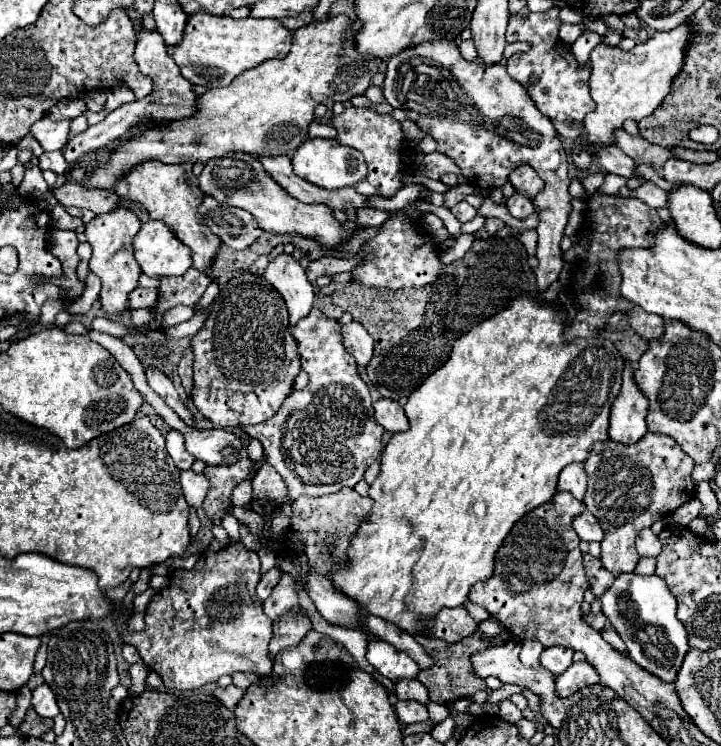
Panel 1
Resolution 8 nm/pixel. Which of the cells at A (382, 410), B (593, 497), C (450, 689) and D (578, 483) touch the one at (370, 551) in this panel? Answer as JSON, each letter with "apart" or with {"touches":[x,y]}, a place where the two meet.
{"A":{"touches":[407,420]},"B":{"touches":[591,447]},"C":{"touches":[419,633]},"D":{"touches":[563,468]}}

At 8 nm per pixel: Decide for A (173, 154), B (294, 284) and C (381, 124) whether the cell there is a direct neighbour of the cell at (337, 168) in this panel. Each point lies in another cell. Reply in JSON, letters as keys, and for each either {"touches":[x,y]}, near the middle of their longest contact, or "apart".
{"A":{"touches":[299,145]},"B":"apart","C":{"touches":[357,150]}}

